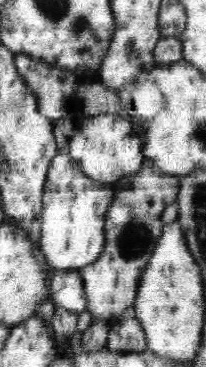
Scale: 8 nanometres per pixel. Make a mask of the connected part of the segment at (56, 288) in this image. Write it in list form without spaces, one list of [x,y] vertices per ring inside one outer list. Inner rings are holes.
[[[56,269],[49,289],[53,302],[63,310],[78,314],[87,310],[86,292],[79,270]]]

